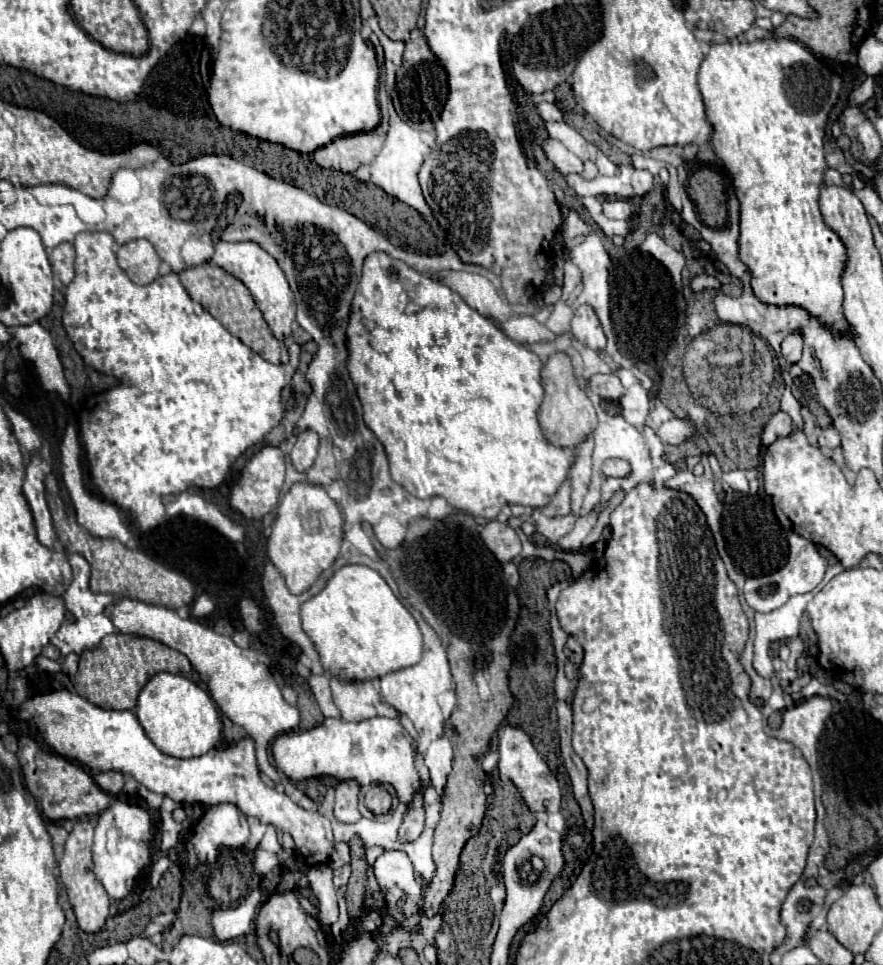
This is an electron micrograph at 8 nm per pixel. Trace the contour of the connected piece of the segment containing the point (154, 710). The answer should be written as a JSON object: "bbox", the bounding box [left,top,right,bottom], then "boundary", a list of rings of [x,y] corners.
{"bbox":[136,672,222,758],"boundary":[[[160,672],[140,690],[136,716],[154,746],[174,758],[194,758],[206,754],[222,736],[222,722],[216,702],[200,686],[184,676]]]}

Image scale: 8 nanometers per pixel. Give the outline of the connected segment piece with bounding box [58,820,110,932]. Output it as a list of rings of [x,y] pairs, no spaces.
[[[78,820],[74,824],[68,840],[66,840],[64,856],[62,856],[60,864],[58,864],[60,878],[62,878],[62,882],[66,886],[70,904],[74,906],[78,926],[84,932],[98,932],[104,926],[104,922],[108,918],[108,908],[110,908],[110,898],[108,898],[104,886],[96,880],[96,876],[92,872],[92,854],[90,854],[92,834],[94,834],[94,824],[90,824],[88,820]]]

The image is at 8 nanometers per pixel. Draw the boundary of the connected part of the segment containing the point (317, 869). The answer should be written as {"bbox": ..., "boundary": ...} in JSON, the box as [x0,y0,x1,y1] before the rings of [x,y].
{"bbox":[308,864,338,926],"boundary":[[[326,864],[312,866],[308,872],[308,882],[318,898],[318,920],[326,926],[334,924],[338,920],[338,902],[336,902],[336,890],[332,886],[332,868]]]}

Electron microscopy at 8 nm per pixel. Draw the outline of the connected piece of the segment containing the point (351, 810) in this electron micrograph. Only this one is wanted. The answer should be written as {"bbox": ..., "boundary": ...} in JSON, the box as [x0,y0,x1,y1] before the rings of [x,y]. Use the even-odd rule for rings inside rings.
{"bbox":[334,782,362,822],"boundary":[[[340,782],[336,786],[336,806],[334,816],[338,822],[358,822],[362,816],[358,812],[358,784],[352,782]]]}

